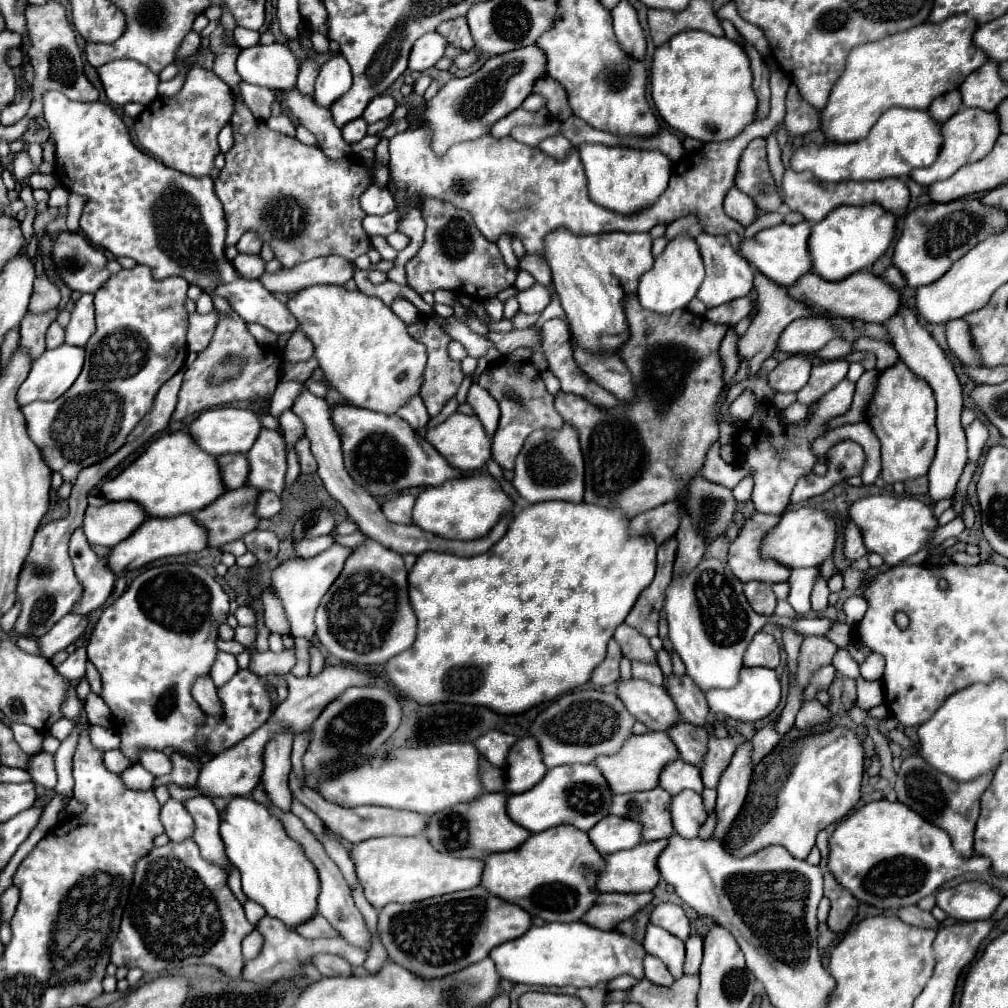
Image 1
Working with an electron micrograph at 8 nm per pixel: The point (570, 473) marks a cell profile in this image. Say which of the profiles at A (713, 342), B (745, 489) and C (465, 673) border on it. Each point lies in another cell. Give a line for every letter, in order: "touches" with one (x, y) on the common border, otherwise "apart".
A: touches (582, 455)
B: apart
C: touches (556, 499)

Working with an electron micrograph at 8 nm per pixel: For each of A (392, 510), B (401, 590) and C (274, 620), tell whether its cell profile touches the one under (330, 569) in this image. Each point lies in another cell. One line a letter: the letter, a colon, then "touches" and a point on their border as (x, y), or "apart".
A: apart
B: touches (327, 590)
C: touches (282, 606)

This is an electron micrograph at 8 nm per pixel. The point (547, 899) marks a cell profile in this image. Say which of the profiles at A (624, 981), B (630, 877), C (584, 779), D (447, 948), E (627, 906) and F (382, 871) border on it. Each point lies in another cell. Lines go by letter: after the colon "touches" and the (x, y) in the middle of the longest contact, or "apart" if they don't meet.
A: apart
B: touches (598, 875)
C: touches (560, 824)
D: touches (506, 900)
E: touches (590, 906)
F: touches (481, 872)

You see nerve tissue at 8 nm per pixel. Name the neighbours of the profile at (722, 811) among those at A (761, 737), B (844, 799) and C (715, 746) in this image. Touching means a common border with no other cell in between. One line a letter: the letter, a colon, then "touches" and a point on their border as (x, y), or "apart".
A: touches (750, 753)
B: touches (742, 805)
C: touches (728, 765)

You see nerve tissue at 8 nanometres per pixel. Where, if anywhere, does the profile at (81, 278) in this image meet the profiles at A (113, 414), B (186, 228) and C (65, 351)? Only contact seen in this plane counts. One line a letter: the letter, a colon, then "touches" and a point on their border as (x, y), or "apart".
A: touches (104, 283)
B: touches (89, 240)
C: apart

